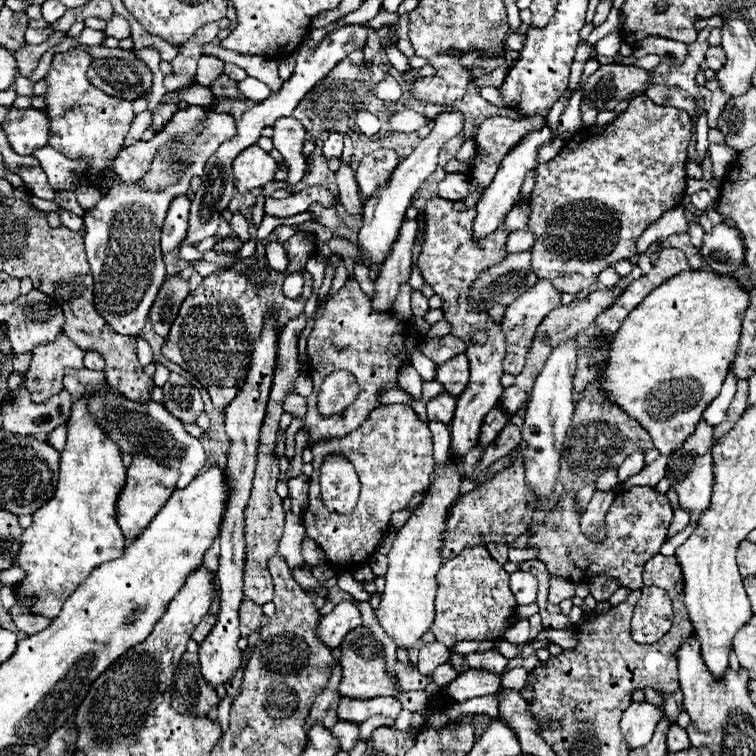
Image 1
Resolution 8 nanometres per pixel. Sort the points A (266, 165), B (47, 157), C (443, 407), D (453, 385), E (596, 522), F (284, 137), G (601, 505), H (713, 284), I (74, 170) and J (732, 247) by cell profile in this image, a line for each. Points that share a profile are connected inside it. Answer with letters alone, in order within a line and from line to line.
A
B I
C
D
E G
F
H
J

